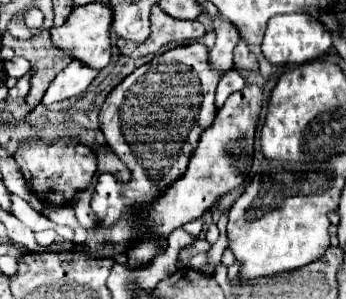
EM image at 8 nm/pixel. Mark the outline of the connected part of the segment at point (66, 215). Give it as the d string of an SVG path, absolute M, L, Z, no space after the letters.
M44 205L42 213L44 213L48 219L52 219L54 223L70 227L70 229L74 231L74 239L72 239L74 243L82 243L82 241L84 241L86 231L80 227L80 223L78 223L78 219L74 217L74 211L72 211L70 205Z

